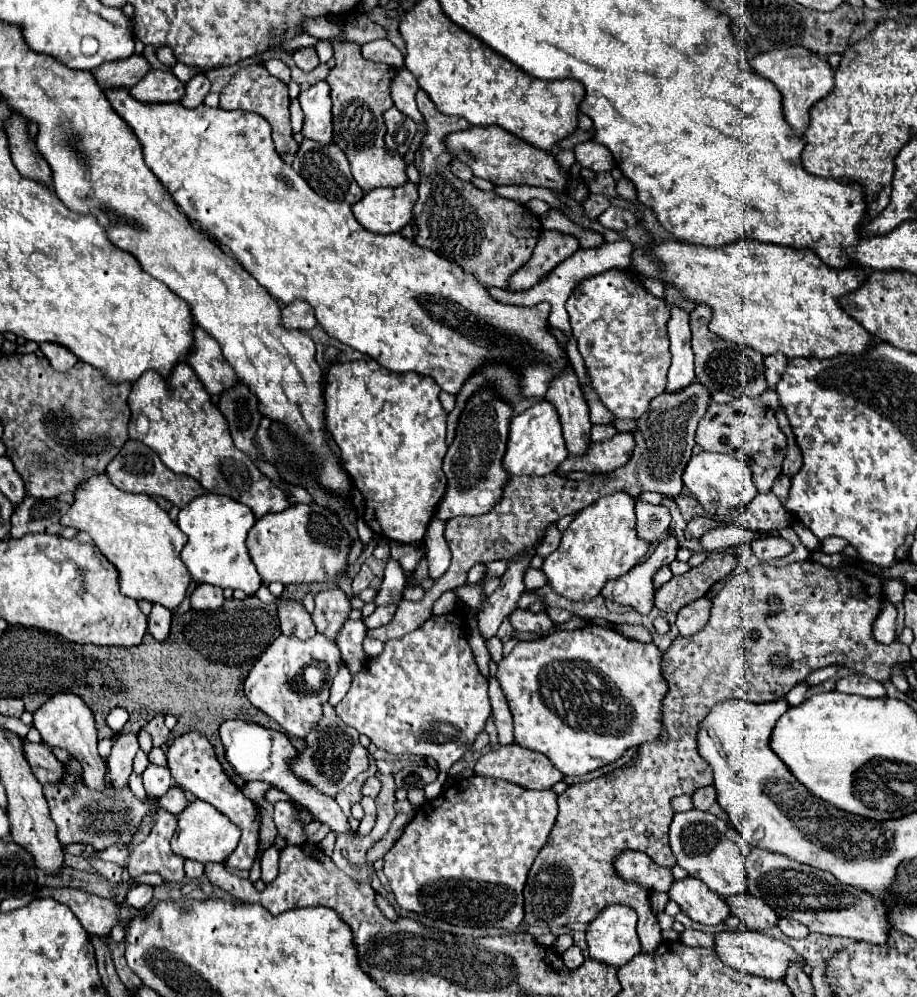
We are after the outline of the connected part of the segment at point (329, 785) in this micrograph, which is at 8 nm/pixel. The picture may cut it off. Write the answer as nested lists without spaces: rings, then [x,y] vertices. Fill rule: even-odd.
[[[323,703],[323,717],[319,725],[305,737],[305,749],[299,751],[299,757],[295,757],[295,761],[291,761],[291,771],[295,771],[299,779],[315,785],[319,793],[335,797],[361,771],[365,771],[367,765],[369,765],[369,753],[359,743],[359,733],[349,725],[343,725],[343,721],[339,721],[331,703]]]

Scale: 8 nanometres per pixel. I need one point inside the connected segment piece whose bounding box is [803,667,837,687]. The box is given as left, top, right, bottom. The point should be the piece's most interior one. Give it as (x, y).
(820, 675)

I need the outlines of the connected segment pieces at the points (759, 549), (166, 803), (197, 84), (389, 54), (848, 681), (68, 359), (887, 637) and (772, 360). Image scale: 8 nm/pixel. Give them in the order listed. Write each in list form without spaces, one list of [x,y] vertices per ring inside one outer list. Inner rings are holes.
[[[765,537],[765,539],[755,539],[751,543],[753,553],[761,559],[761,561],[769,561],[769,559],[779,559],[785,557],[793,551],[793,547],[783,539],[783,537]]]
[[[175,785],[175,787],[171,787],[171,789],[159,799],[159,803],[161,803],[161,807],[167,809],[169,813],[179,815],[179,813],[187,807],[187,803],[189,803],[189,793],[183,791],[183,789],[179,789],[179,785]]]
[[[197,75],[185,85],[185,95],[183,95],[183,99],[179,103],[183,107],[197,107],[197,105],[203,103],[205,95],[209,93],[209,89],[211,89],[211,83],[207,81],[207,77],[205,75]]]
[[[377,39],[377,41],[363,43],[361,45],[361,55],[365,59],[369,59],[369,61],[385,63],[385,65],[395,67],[395,69],[403,67],[403,55],[401,55],[401,51],[393,43],[389,43],[387,39]]]
[[[859,673],[841,677],[837,681],[837,691],[865,695],[865,697],[885,697],[885,687],[879,681],[871,679],[869,675],[859,675]]]
[[[43,343],[41,351],[51,361],[51,367],[55,371],[67,371],[77,363],[77,357],[73,357],[71,351],[67,351],[65,347],[61,347],[57,343]]]
[[[885,599],[883,609],[881,609],[881,613],[879,613],[879,617],[875,619],[875,625],[873,625],[873,637],[879,643],[893,643],[897,639],[897,635],[895,635],[895,617],[897,617],[895,605]]]
[[[773,353],[765,357],[765,377],[767,377],[769,389],[773,389],[775,383],[781,379],[781,375],[785,373],[785,367],[787,367],[787,357],[783,357],[783,353]]]

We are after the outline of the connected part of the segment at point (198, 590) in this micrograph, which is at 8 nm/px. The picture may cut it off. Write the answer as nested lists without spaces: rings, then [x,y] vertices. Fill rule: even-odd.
[[[201,583],[195,587],[195,591],[191,593],[191,607],[195,611],[209,611],[209,609],[219,609],[223,605],[223,589],[215,587],[215,585],[207,585]]]

